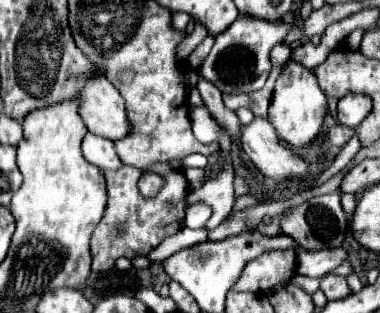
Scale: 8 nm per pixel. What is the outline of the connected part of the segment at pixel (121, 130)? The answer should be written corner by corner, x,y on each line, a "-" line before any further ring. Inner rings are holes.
91,78
79,92
81,116
91,134
103,136
111,142
129,136
133,126
125,112
125,102
107,78

